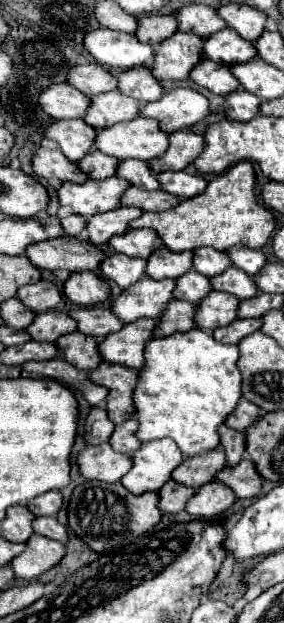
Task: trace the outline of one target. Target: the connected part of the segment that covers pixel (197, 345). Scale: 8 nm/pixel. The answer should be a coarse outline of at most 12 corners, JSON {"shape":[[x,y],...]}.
{"shape":[[203,329],[145,343],[139,441],[219,447],[237,345]]}

